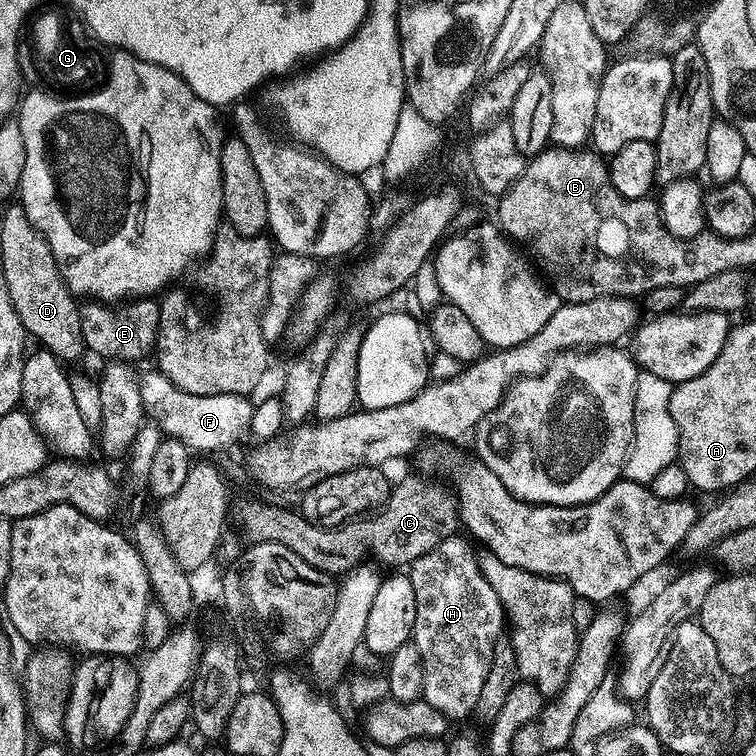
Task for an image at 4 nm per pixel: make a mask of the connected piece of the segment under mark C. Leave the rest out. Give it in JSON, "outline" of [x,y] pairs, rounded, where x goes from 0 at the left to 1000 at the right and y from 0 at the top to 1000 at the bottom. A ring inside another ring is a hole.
{"outline":[[[540,630],[529,642],[520,644],[513,653],[513,663],[496,680],[483,681],[480,685],[462,688],[447,698],[427,698],[413,693],[396,676],[381,672],[369,672],[365,667],[348,667],[344,661],[323,661],[317,668],[311,668],[312,693],[329,710],[329,716],[345,720],[347,717],[362,717],[389,728],[399,743],[410,743],[421,754],[435,759],[459,759],[475,753],[476,746],[485,735],[493,735],[503,746],[534,746],[544,749],[558,733],[574,728],[574,722],[583,720],[593,710],[604,708],[606,673],[599,652],[591,644],[581,646],[556,630]]]}

